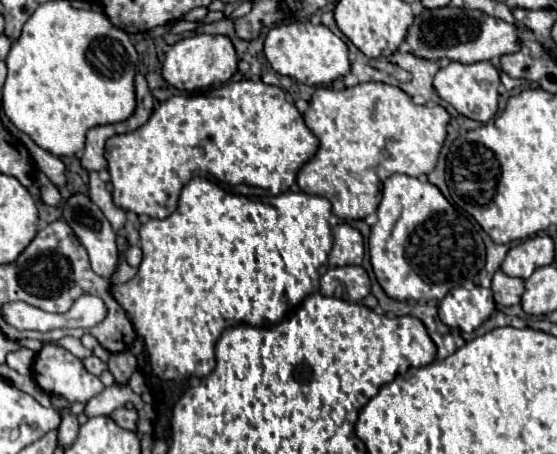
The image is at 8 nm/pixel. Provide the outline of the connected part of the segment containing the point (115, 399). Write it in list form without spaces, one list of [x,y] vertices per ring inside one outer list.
[[[111,385],[105,387],[103,393],[99,393],[97,397],[93,397],[91,401],[87,401],[83,413],[87,417],[99,417],[99,415],[107,415],[119,407],[123,407],[127,401],[131,399],[131,389],[129,385]]]

